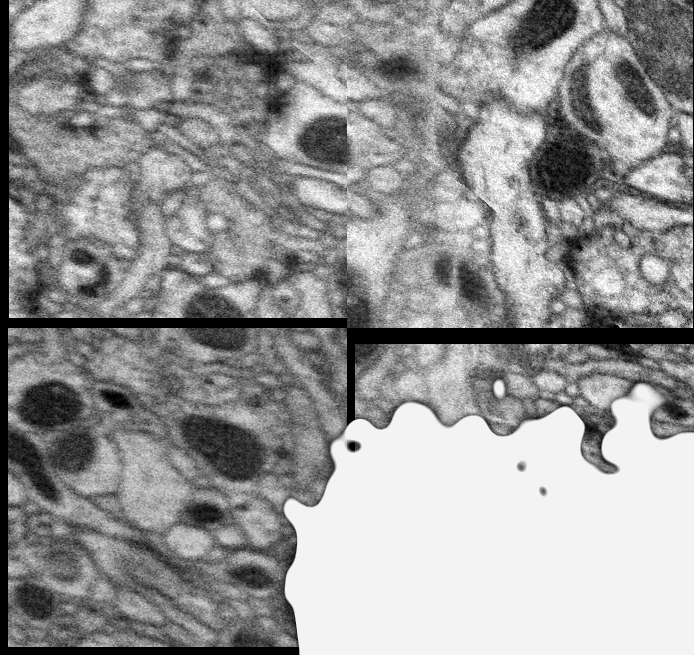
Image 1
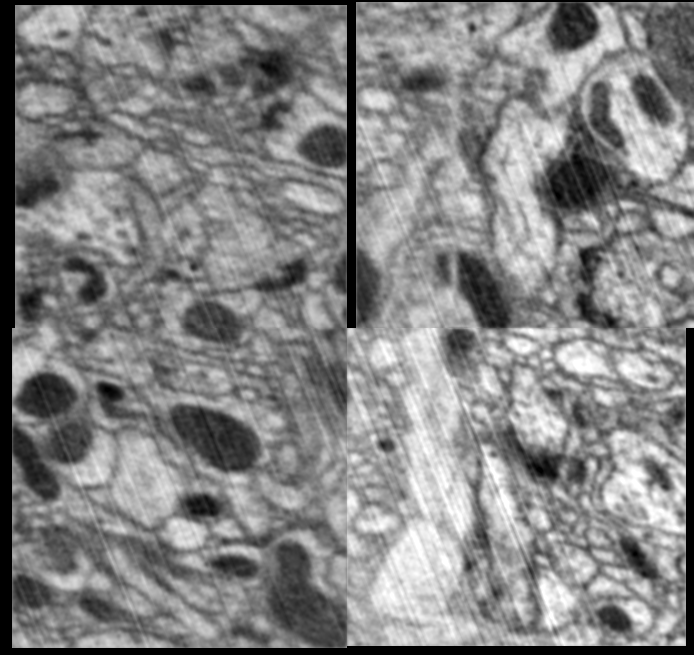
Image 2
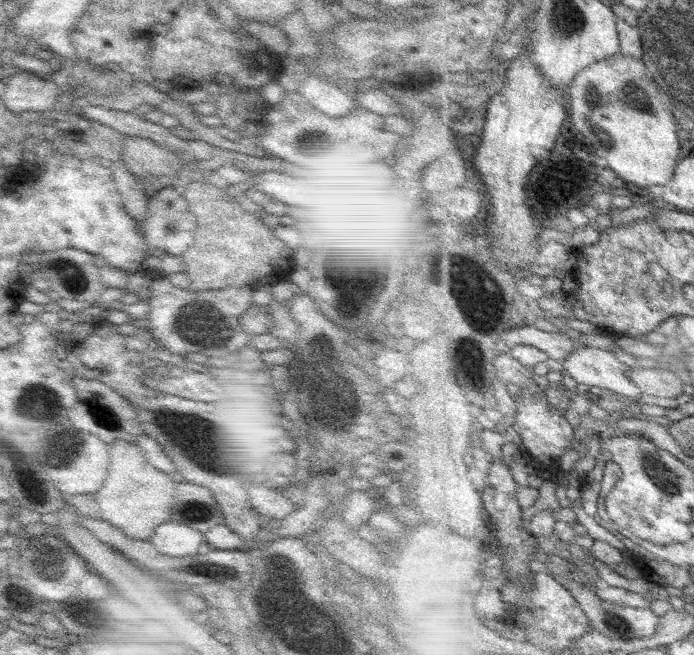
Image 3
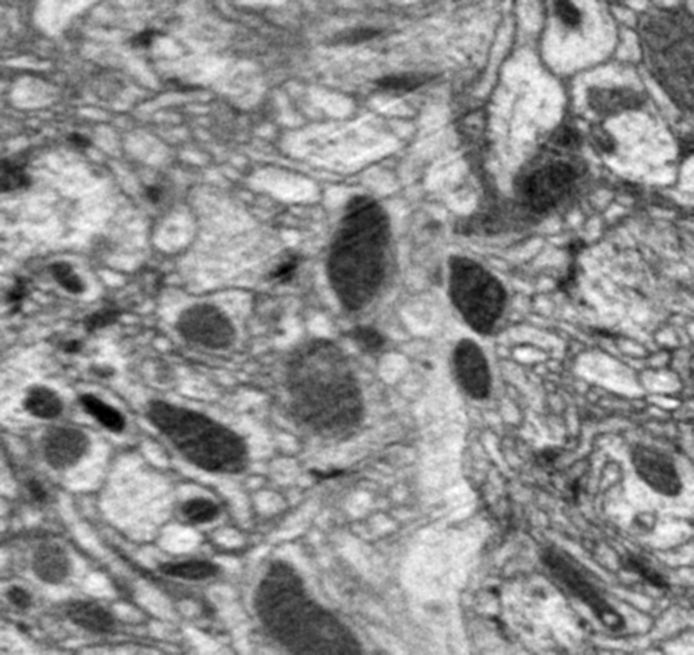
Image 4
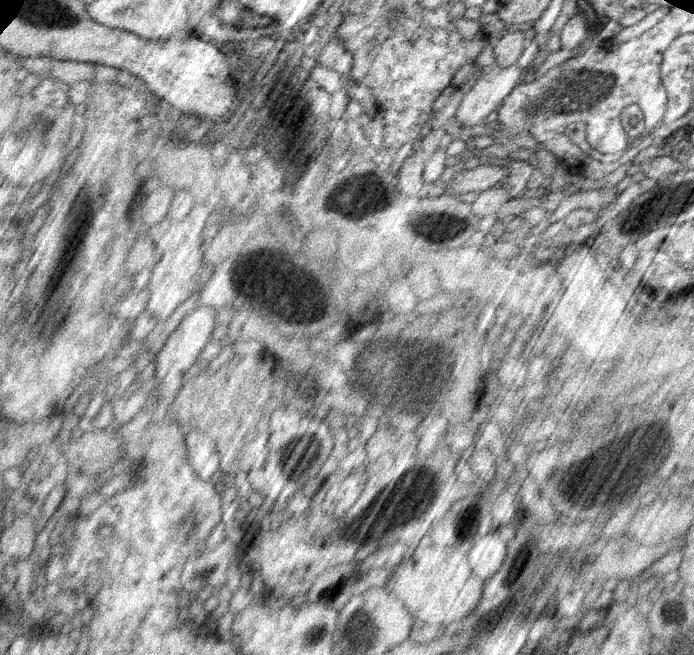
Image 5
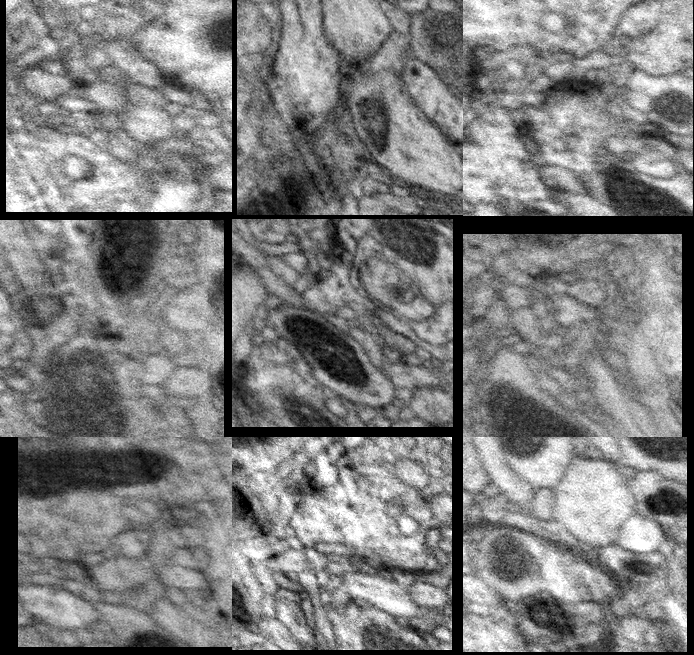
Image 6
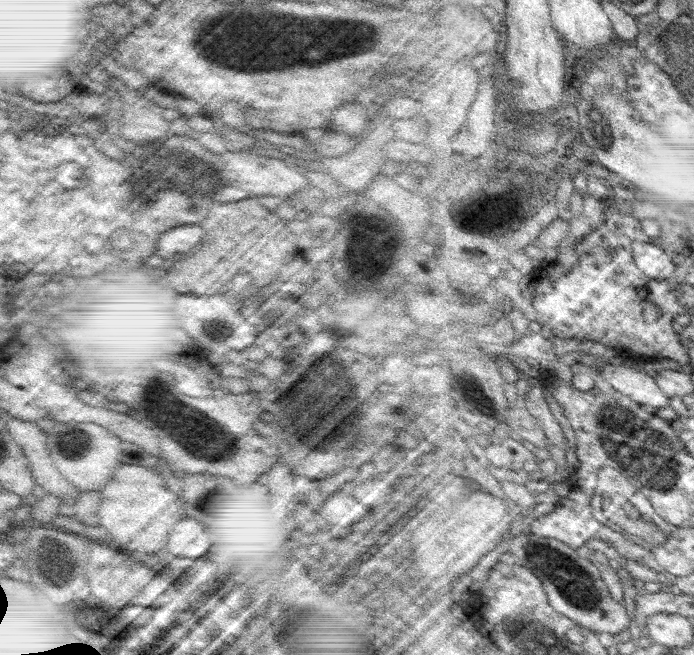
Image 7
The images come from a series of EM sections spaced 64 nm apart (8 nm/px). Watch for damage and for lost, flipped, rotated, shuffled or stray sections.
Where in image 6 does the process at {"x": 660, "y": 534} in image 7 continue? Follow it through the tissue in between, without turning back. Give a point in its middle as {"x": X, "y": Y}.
{"x": 418, "y": 244}

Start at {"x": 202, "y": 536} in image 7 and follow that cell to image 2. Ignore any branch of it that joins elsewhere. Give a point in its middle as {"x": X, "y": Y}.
{"x": 182, "y": 534}

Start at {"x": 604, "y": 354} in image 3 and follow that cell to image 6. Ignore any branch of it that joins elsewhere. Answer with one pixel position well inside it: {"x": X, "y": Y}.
{"x": 386, "y": 594}

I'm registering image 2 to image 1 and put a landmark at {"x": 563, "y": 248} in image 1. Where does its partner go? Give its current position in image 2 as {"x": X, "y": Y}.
{"x": 584, "y": 259}

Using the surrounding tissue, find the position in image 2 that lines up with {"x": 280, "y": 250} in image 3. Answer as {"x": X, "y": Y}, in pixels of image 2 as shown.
{"x": 295, "y": 255}

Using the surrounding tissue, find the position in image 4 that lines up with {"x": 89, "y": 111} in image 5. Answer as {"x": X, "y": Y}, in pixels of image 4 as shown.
{"x": 459, "y": 10}

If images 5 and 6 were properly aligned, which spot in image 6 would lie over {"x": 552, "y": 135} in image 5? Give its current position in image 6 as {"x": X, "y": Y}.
{"x": 358, "y": 224}

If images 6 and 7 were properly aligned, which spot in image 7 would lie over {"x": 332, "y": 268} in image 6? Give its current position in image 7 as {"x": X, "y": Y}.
{"x": 573, "y": 496}

